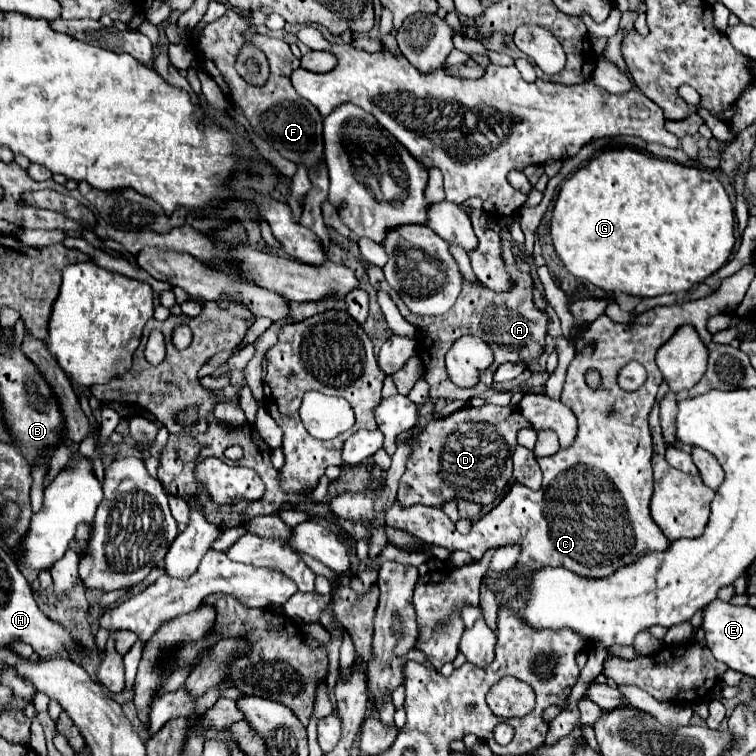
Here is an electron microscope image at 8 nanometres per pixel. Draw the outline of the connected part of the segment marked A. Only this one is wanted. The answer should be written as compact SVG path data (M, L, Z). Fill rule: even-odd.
M502 242L502 256L504 256L504 262L506 262L506 270L508 274L516 280L516 286L508 292L502 292L502 294L496 294L488 288L484 288L482 284L478 286L472 286L470 282L464 280L464 286L462 286L462 292L460 292L460 298L456 300L456 304L452 306L452 310L448 310L446 314L442 316L428 316L428 318L420 318L416 314L412 314L404 302L394 294L394 290L388 286L382 270L378 266L372 266L368 264L366 272L370 276L370 284L376 288L376 290L384 290L392 296L394 304L398 306L398 310L402 312L402 316L416 328L422 328L422 336L418 340L418 356L422 360L422 366L424 366L424 378L426 382L430 384L430 398L434 400L466 400L466 398L474 398L474 396L484 396L486 390L490 388L492 384L492 374L496 372L496 368L502 364L502 362L524 362L524 364L530 364L534 360L540 358L540 354L544 352L542 344L544 344L544 336L548 332L548 318L546 314L538 312L534 302L532 302L532 276L528 272L522 272L518 270L518 264L516 264L516 256L512 252L512 242ZM500 296L510 296L516 304L506 304L504 300L500 300ZM466 334L472 334L472 336L480 336L486 344L490 344L490 348L494 350L494 364L482 372L482 380L478 386L474 388L456 388L448 374L446 374L446 366L444 366L444 356L446 352L452 348L452 344L456 342L456 338L462 338Z

